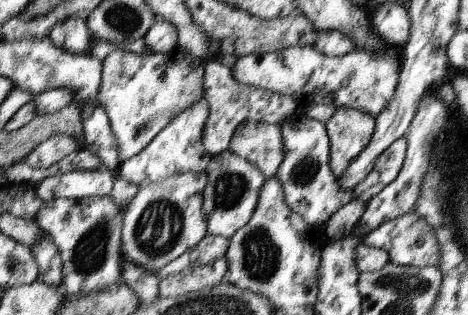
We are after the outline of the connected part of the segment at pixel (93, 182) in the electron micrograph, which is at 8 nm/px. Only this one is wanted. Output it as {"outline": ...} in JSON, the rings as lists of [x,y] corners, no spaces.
{"outline":[[[102,167],[96,171],[62,173],[51,180],[44,178],[34,189],[40,198],[88,198],[111,194],[114,181],[111,171]]]}

